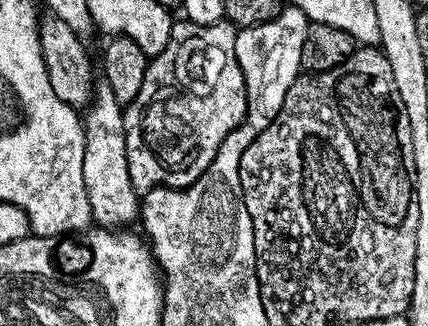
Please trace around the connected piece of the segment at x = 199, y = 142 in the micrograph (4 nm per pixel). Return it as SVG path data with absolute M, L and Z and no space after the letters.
M185 18L179 20L179 24L177 21L170 25L168 46L164 46L164 50L160 50L160 54L147 63L144 82L140 86L140 94L136 94L136 98L132 98L132 102L125 105L122 113L124 134L126 135L126 153L128 154L128 174L132 178L132 186L140 194L150 192L153 188L186 188L188 185L194 184L216 158L218 147L222 145L226 135L233 128L238 128L246 116L246 87L244 86L244 74L234 57L234 36L230 34L226 36L225 27L217 24L200 26Z

